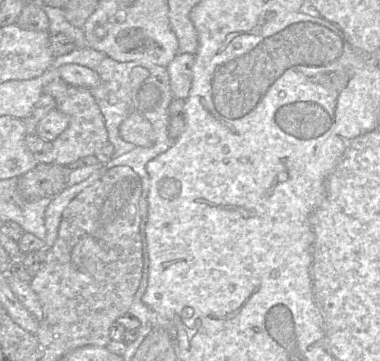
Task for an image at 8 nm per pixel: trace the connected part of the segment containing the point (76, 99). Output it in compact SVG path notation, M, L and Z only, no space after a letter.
M60 77L44 88L44 94L51 95L56 102L56 109L70 118L70 124L52 143L56 152L55 163L68 167L76 160L94 155L108 141L108 133L103 114L90 89L72 86Z

